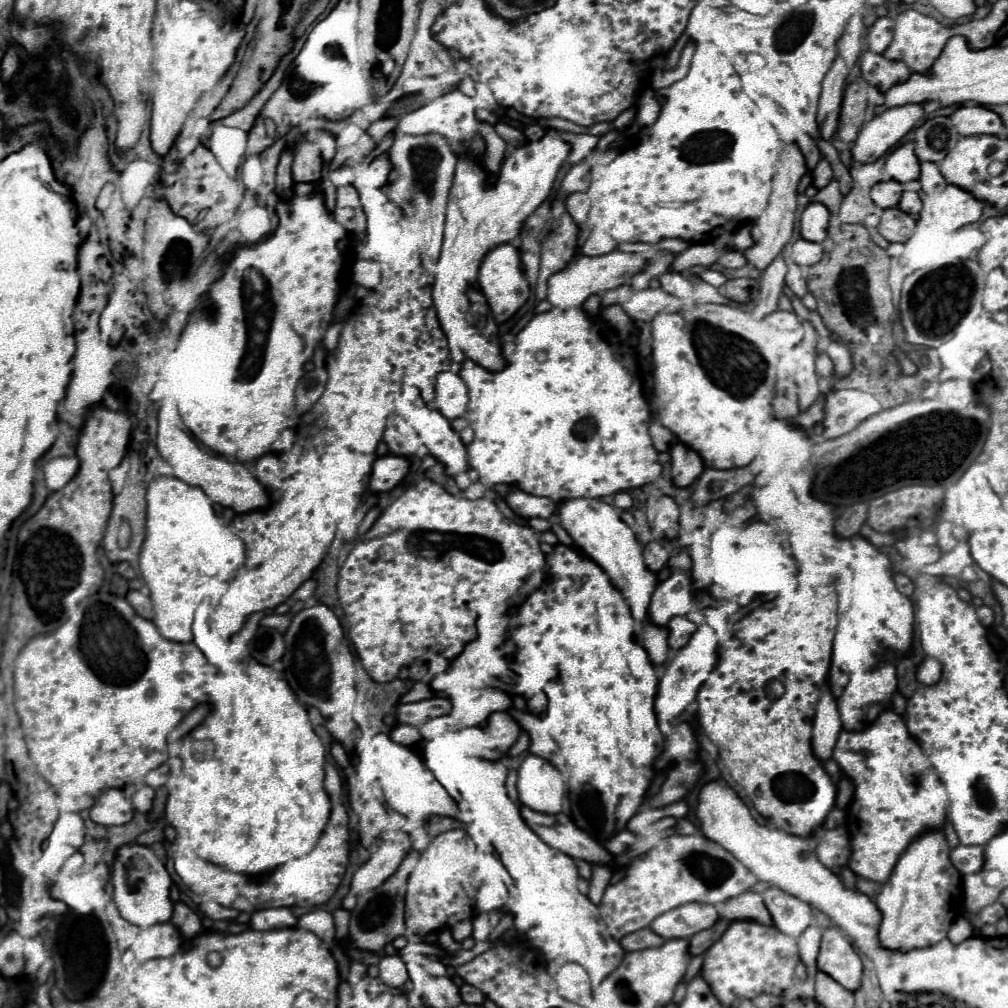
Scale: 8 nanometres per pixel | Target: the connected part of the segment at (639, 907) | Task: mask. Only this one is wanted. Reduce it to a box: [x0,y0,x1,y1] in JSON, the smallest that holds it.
[598,834,754,940]

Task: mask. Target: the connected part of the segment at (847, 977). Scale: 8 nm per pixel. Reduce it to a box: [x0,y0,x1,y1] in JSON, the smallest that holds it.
[818,928,862,990]

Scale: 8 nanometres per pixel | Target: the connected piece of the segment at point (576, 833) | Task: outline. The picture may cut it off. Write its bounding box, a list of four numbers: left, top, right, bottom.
[520,806,612,864]

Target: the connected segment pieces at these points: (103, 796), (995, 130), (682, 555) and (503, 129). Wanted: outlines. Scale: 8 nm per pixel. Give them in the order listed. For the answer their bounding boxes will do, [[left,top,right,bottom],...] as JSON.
[[90,788,132,826],[952,106,1004,136],[668,552,692,570],[494,124,526,148]]

